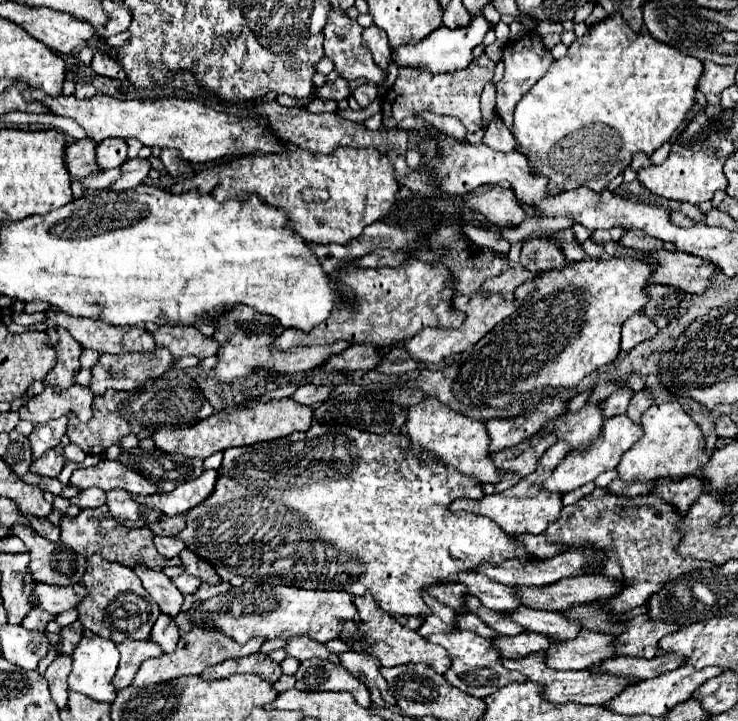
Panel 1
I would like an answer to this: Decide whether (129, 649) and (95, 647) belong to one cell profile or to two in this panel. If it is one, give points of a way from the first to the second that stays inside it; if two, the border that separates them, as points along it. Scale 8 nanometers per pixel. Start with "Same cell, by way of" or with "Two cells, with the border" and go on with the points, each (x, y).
Two cells, with the border (117, 643), (117, 647), (121, 658), (119, 661), (119, 666), (116, 675), (112, 680), (114, 690), (117, 693)

